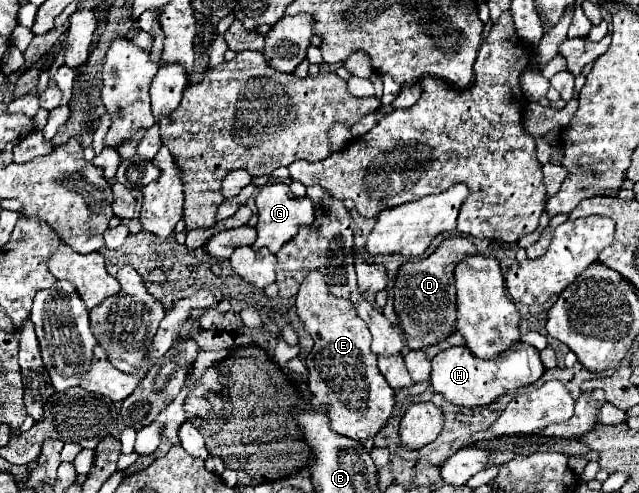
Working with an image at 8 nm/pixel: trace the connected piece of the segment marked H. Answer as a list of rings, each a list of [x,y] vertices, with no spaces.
[[[519,342],[517,348],[511,348],[493,360],[481,360],[473,356],[465,346],[451,346],[439,352],[431,360],[431,364],[433,364],[433,370],[431,370],[433,390],[441,394],[447,402],[459,404],[459,406],[487,406],[505,392],[515,392],[519,388],[525,388],[537,382],[545,372],[539,352],[533,346],[523,342]]]

